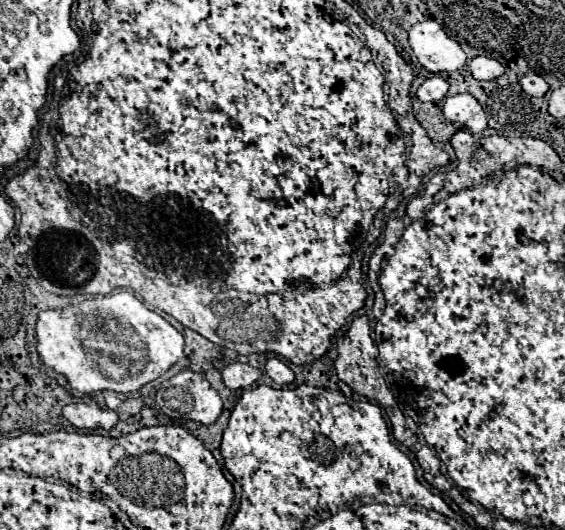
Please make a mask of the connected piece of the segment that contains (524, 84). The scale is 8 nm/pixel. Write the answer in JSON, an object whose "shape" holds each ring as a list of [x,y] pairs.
{"shape":[[[526,73],[524,77],[520,77],[520,87],[532,97],[544,97],[548,91],[548,83],[536,73]]]}

